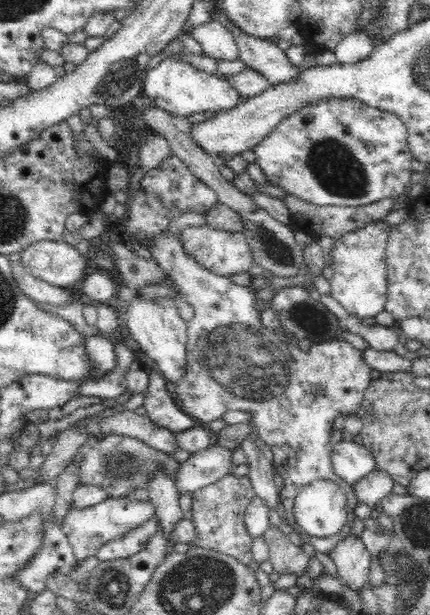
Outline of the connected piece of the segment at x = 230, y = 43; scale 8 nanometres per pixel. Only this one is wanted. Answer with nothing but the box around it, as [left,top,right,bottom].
[189,18,239,62]

